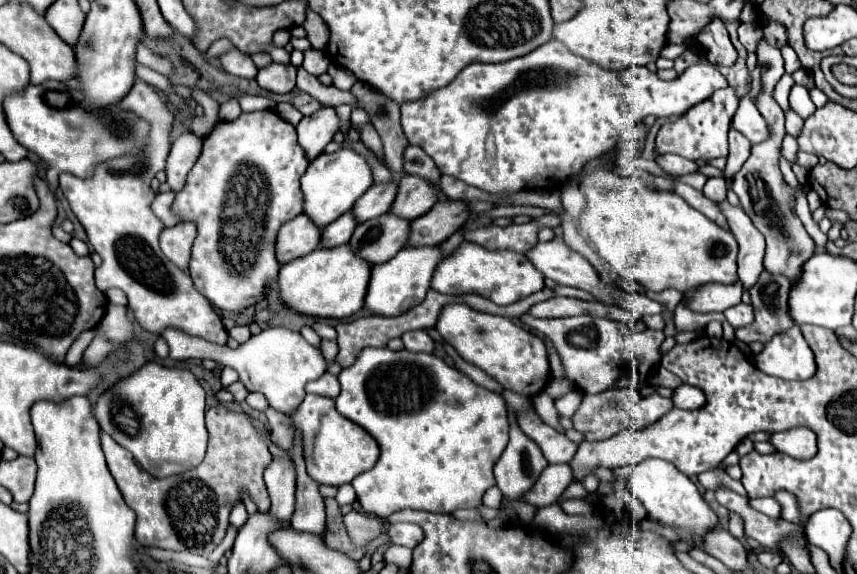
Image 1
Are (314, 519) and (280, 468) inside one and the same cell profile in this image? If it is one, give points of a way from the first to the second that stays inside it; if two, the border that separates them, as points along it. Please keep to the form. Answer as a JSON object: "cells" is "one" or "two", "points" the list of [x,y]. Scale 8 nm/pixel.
{"cells":"two","points":[[289,527],[291,517],[295,512],[296,501],[296,470],[294,468],[294,462],[292,462],[290,457]]}

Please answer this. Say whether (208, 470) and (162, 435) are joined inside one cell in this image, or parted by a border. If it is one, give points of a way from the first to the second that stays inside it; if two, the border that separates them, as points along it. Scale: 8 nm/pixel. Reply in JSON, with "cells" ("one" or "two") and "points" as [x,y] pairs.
{"cells":"two","points":[[125,448],[133,454],[135,461],[153,477],[162,479],[180,475],[202,463],[205,458],[208,447],[208,431],[204,417]]}

